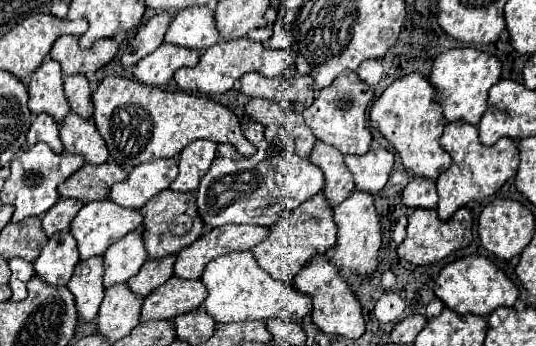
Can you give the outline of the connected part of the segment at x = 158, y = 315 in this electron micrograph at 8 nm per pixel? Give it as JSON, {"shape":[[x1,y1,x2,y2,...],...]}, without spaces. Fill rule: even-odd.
{"shape":[[171,277,163,287,149,293,141,307,141,323,157,321,157,319,175,319,177,315,185,315,205,301,205,285,197,279,183,281]]}

